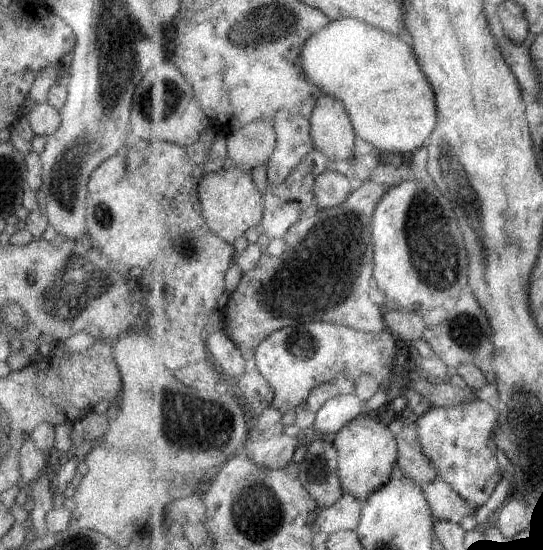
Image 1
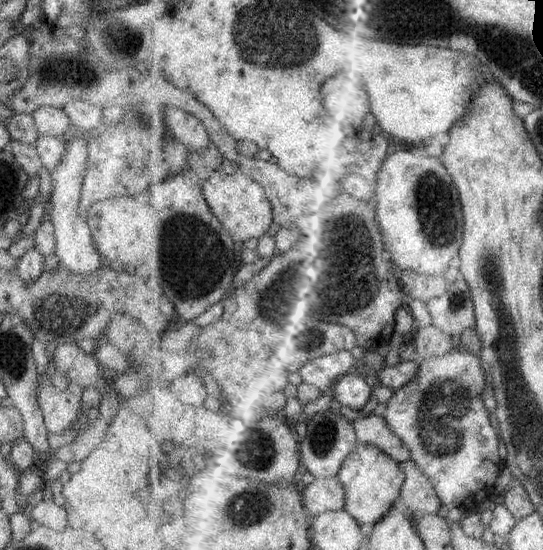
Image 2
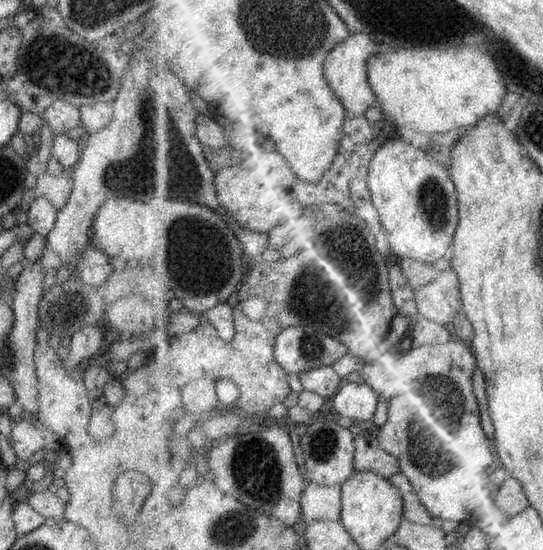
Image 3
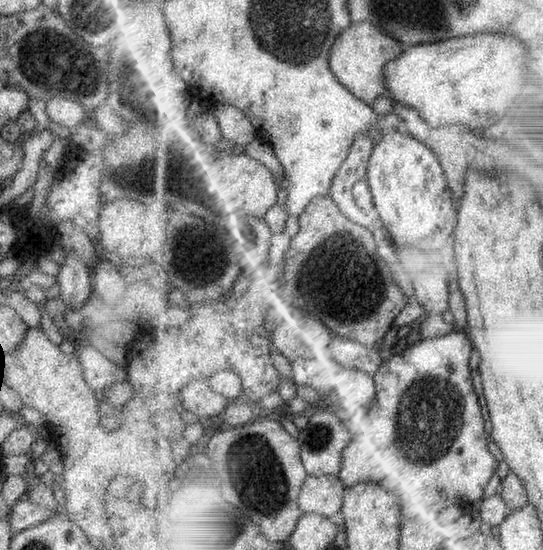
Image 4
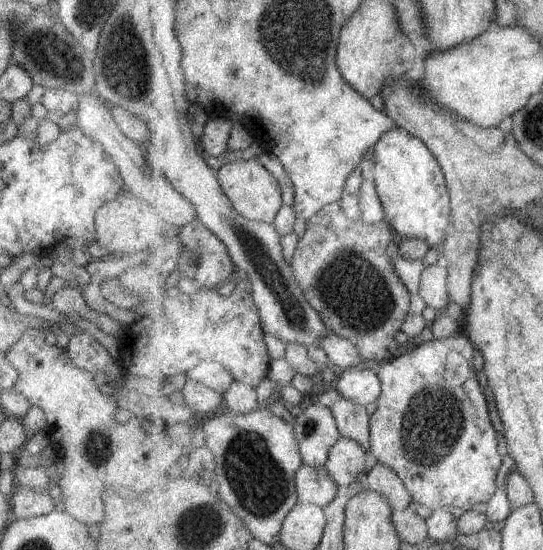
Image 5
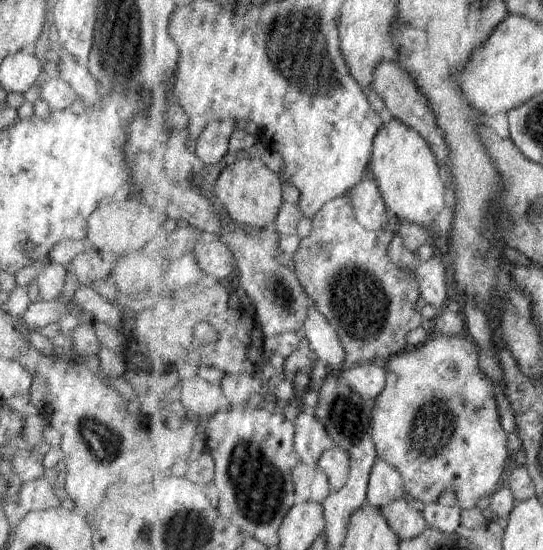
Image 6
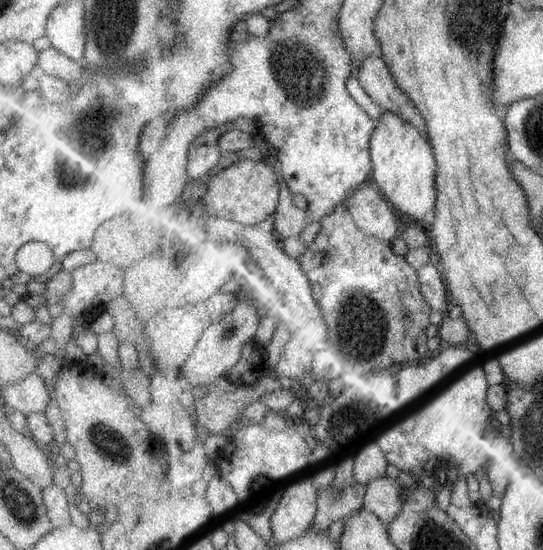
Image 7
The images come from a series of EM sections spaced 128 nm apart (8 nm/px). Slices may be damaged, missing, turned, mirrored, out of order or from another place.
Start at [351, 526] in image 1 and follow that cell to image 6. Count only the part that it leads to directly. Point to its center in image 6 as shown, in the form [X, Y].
[312, 483]

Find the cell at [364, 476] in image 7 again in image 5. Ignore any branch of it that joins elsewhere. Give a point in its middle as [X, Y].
[381, 478]

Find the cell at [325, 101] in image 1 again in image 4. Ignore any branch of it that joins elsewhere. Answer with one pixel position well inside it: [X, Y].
[359, 60]

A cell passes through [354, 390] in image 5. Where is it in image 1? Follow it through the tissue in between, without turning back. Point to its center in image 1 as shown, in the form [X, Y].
[338, 413]

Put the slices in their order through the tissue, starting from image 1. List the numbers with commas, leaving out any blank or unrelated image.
1, 2, 3, 4, 5, 6, 7

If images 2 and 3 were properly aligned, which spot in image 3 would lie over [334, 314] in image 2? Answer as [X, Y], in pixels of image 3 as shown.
[336, 327]

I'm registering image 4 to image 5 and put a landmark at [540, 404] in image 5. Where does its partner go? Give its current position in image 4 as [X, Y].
[537, 399]

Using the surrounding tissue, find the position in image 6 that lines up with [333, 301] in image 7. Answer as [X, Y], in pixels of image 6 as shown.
[330, 291]

